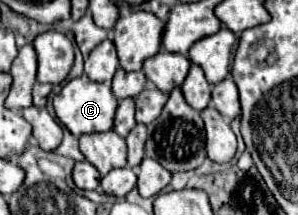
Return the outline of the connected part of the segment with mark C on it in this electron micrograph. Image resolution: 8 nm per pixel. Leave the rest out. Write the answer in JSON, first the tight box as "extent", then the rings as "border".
{"extent":[53,75,117,137],"border":[[[81,75],[77,79],[71,79],[55,97],[53,107],[57,119],[75,135],[81,137],[85,133],[101,133],[109,131],[113,127],[113,115],[117,111],[117,99],[111,93],[111,87],[105,83],[95,83],[87,79],[87,75]]]}

